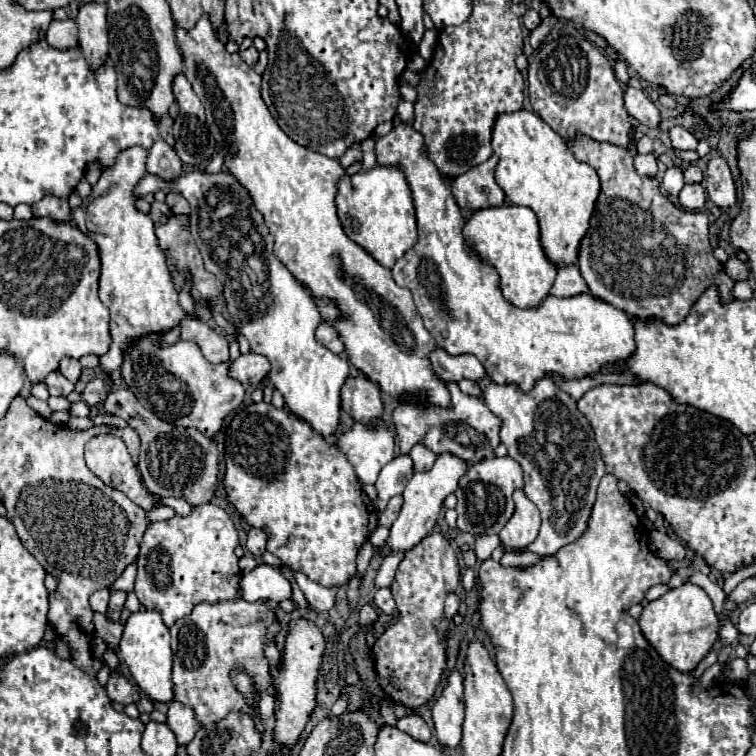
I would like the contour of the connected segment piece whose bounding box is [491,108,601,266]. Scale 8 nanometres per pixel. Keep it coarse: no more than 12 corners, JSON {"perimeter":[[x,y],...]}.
{"perimeter":[[531,110],[499,114],[495,180],[569,266],[597,172]]}

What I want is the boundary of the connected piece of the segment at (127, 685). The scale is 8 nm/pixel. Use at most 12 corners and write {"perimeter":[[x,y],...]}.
{"perimeter":[[111,674],[107,696],[123,706],[137,702],[139,692],[121,674]]}

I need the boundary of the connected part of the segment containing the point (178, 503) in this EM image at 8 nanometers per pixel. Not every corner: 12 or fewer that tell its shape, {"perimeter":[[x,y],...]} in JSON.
{"perimeter":[[165,498],[179,516],[189,516],[191,506],[183,498]]}

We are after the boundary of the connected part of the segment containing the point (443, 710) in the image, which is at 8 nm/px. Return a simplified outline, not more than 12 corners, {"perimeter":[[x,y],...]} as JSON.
{"perimeter":[[455,670],[433,706],[441,746],[461,744],[463,678]]}

